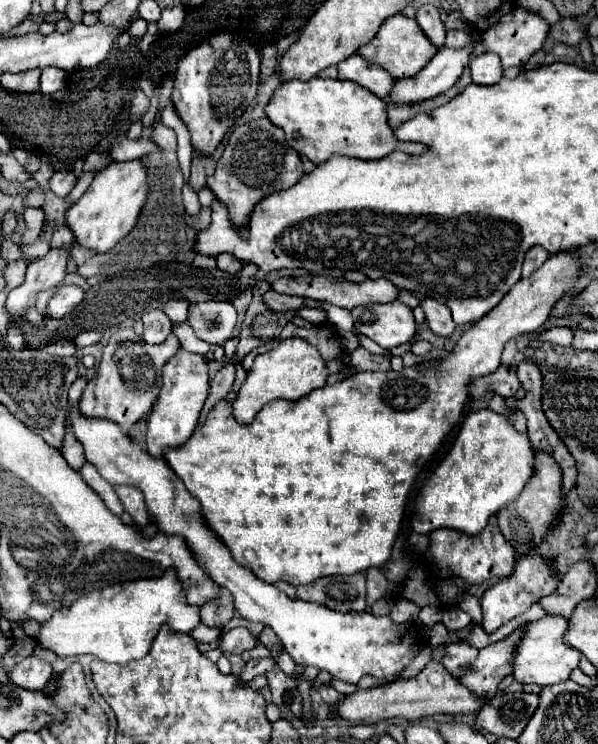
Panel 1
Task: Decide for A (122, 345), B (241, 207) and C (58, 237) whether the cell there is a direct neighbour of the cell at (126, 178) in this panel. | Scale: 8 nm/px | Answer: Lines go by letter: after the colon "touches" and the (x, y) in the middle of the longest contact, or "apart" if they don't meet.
A: apart
B: apart
C: touches (69, 229)

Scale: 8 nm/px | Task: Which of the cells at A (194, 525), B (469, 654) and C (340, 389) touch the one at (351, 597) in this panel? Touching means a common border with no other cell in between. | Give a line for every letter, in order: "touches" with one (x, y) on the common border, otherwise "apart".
A: touches (323, 605)
B: apart
C: touches (329, 576)

